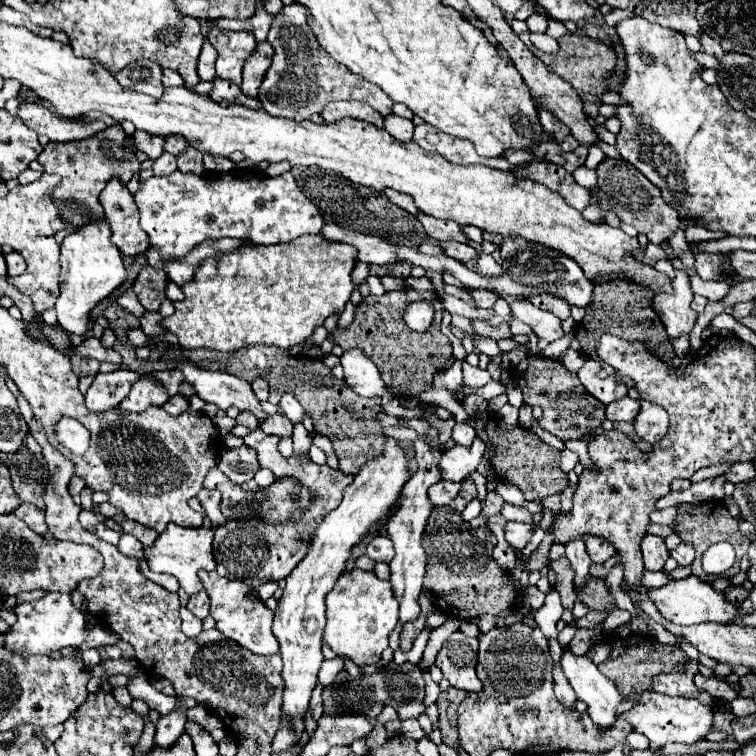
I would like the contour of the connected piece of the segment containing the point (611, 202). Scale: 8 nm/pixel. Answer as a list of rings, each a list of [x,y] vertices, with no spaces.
[[[606,156],[596,166],[596,174],[598,174],[598,190],[590,190],[590,206],[582,210],[584,218],[588,218],[594,224],[602,224],[604,216],[608,212],[614,212],[620,218],[620,222],[634,226],[652,244],[664,244],[670,240],[670,236],[674,236],[676,228],[680,226],[678,212],[674,212],[674,208],[670,208],[662,200],[660,190],[638,168],[634,168],[624,158]]]

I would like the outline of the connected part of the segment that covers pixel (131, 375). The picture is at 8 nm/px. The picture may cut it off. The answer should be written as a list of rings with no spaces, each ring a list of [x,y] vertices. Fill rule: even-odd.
[[[114,370],[110,374],[96,374],[92,386],[84,396],[86,408],[90,412],[106,412],[110,408],[116,408],[138,378],[140,374],[132,370]]]

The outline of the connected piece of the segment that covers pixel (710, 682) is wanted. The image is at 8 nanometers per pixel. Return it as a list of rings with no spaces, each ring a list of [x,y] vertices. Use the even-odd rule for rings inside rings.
[[[698,674],[694,678],[694,682],[698,684],[698,688],[710,692],[716,700],[724,700],[724,702],[732,702],[734,698],[738,698],[736,690],[724,680],[724,678],[716,678],[716,676],[702,676]]]

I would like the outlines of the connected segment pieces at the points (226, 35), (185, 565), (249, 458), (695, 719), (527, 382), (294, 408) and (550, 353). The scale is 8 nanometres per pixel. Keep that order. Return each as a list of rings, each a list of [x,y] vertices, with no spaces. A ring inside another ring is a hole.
[[[218,30],[218,32],[210,32],[208,40],[218,50],[216,76],[240,86],[240,82],[242,82],[242,64],[256,48],[254,36],[250,32]]]
[[[168,524],[168,528],[156,538],[156,544],[150,548],[144,548],[146,562],[152,572],[164,572],[178,578],[180,586],[188,594],[196,594],[202,590],[202,582],[198,578],[198,570],[214,570],[214,556],[212,556],[212,538],[214,532],[210,528],[182,528],[178,524]]]
[[[240,446],[236,450],[224,450],[218,458],[218,468],[222,468],[222,472],[226,472],[234,484],[244,484],[254,478],[254,474],[260,470],[260,464],[252,448]]]
[[[642,692],[640,700],[634,704],[634,708],[618,714],[618,720],[626,720],[632,724],[632,730],[638,734],[644,734],[650,740],[650,750],[662,748],[668,742],[682,742],[682,744],[694,744],[702,740],[710,726],[712,726],[712,708],[704,708],[698,700],[688,700],[682,696],[668,696],[660,692]]]
[[[538,358],[538,366],[532,366],[524,372],[514,372],[512,378],[524,394],[524,404],[542,406],[544,416],[540,420],[540,426],[558,436],[560,440],[578,440],[606,420],[606,406],[600,400],[594,400],[594,396],[590,396],[590,392],[586,392],[586,388],[578,384],[578,378],[568,372],[560,360],[552,362]]]
[[[284,392],[284,394],[282,394],[278,406],[280,406],[282,414],[284,414],[288,420],[292,420],[292,422],[300,422],[302,416],[304,416],[304,410],[302,410],[300,402],[298,402],[296,396],[290,394],[290,392]]]
[[[566,333],[560,339],[550,343],[543,351],[542,355],[547,358],[558,359],[560,355],[565,352],[572,340],[575,338],[574,334]]]

